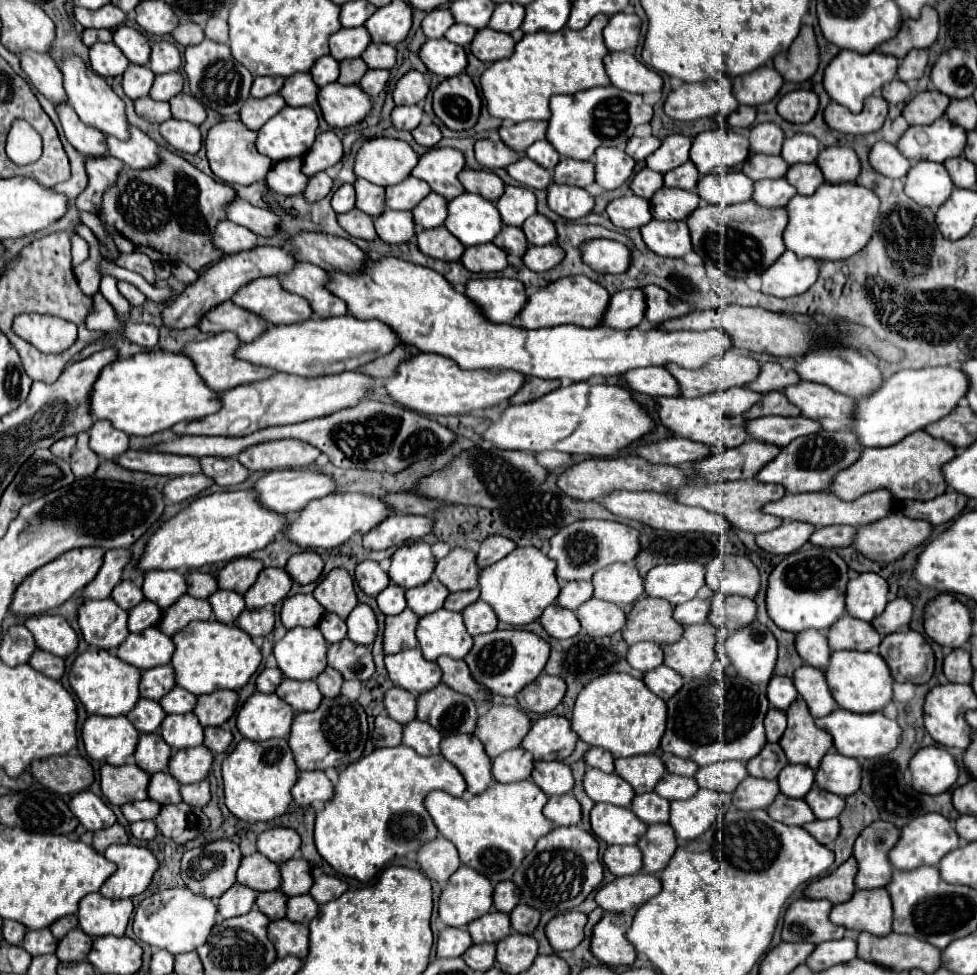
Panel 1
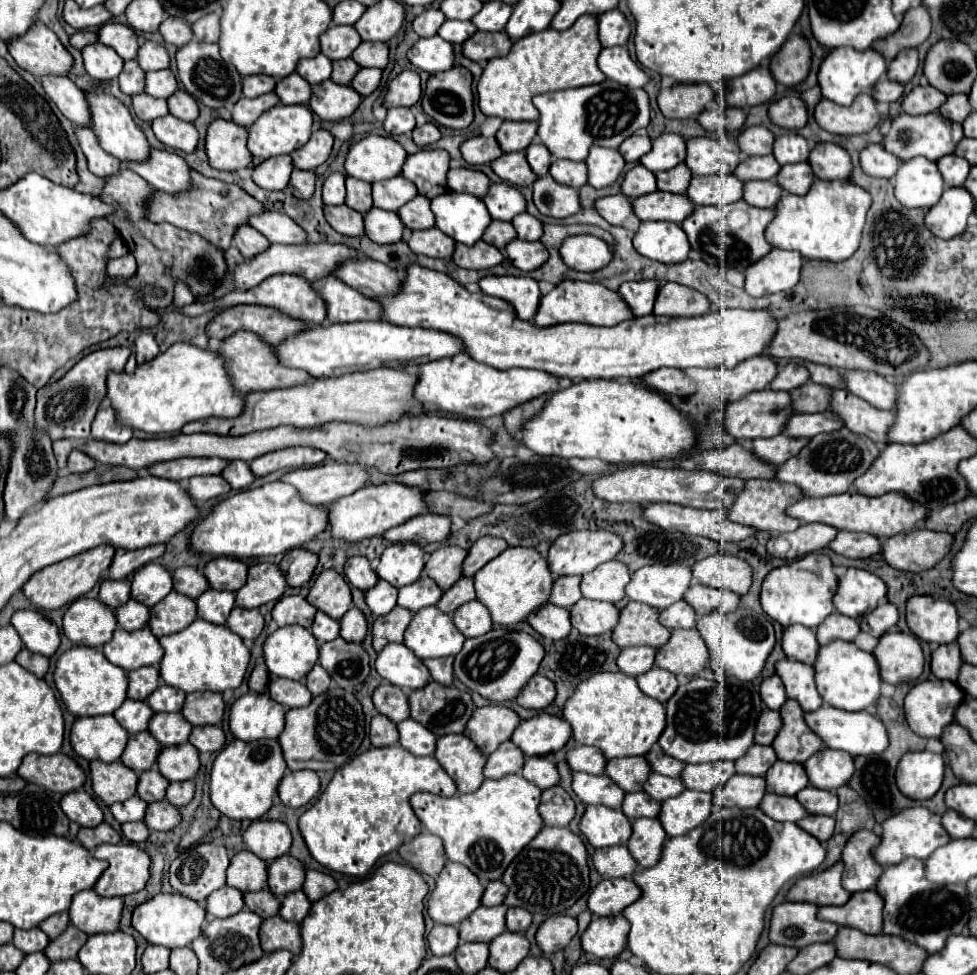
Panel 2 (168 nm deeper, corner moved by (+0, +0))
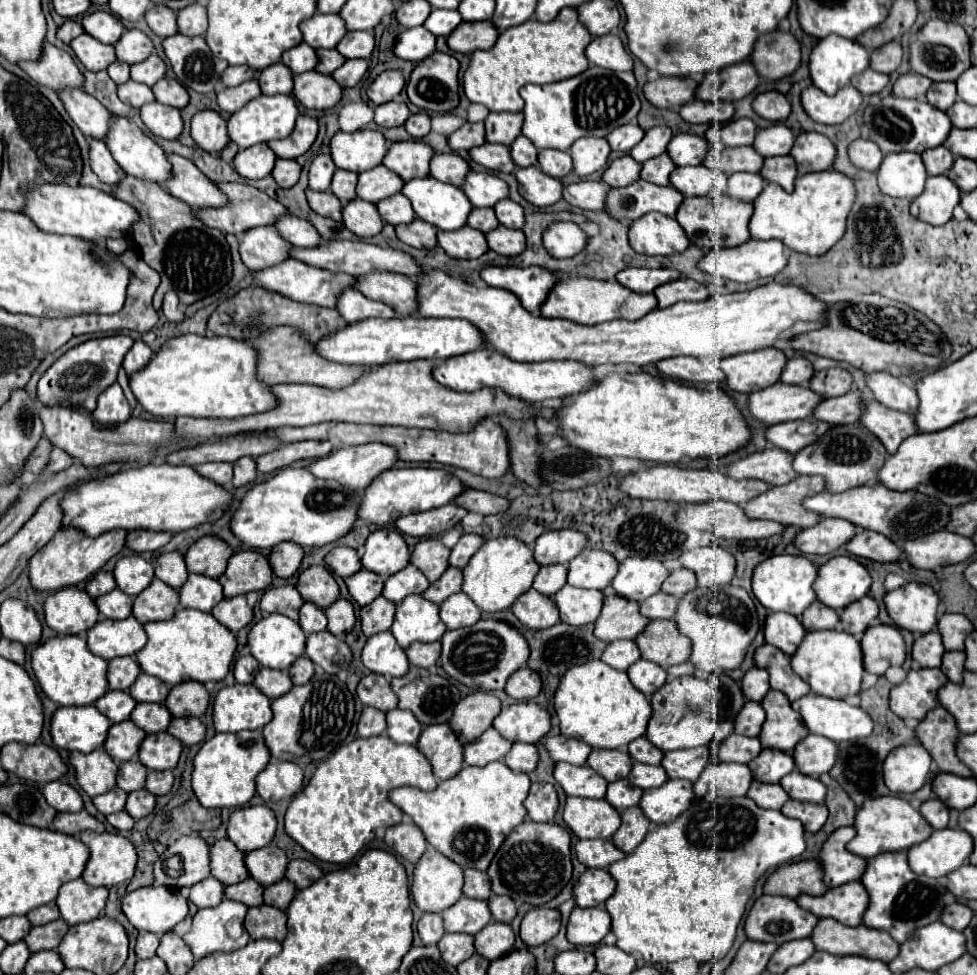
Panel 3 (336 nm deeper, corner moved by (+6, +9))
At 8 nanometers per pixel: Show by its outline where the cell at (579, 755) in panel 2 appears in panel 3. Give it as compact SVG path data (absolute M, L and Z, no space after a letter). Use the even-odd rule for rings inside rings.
M546 736L544 748L548 750L550 758L554 762L568 762L568 764L586 764L586 758L590 756L590 746L586 746L580 740L566 738L566 736Z

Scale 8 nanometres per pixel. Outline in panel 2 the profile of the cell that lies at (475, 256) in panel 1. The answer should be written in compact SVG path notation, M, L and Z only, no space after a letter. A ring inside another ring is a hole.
M478 241L472 247L456 245L452 259L458 267L464 267L464 269L490 269L494 265L500 265L504 257L496 247L492 247L484 241Z

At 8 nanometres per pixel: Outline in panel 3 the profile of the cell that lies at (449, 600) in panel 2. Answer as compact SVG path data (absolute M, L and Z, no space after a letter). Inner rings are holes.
M448 566L446 572L434 584L430 584L428 590L422 596L426 600L434 602L434 604L440 604L448 596L452 596L452 594L456 594L460 590L462 590L462 570L454 568L454 566Z

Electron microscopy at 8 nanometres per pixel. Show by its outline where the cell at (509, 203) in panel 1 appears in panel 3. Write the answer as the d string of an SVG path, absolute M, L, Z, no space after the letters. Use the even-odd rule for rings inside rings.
M470 170L462 190L476 208L488 208L488 206L494 206L498 200L508 198L506 182L490 172Z

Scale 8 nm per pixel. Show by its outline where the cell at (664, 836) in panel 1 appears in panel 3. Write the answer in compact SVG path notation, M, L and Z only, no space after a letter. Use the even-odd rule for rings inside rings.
M638 806L626 808L620 816L622 816L622 824L614 832L612 842L624 854L630 854L630 850L634 850L638 846L638 842L644 840L650 822L648 822L648 818L644 818L644 814L642 814L642 810Z

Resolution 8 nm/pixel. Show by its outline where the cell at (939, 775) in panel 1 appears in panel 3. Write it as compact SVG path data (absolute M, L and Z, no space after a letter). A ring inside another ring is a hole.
M920 744L898 746L886 756L884 782L896 794L910 794L924 786L932 758Z

